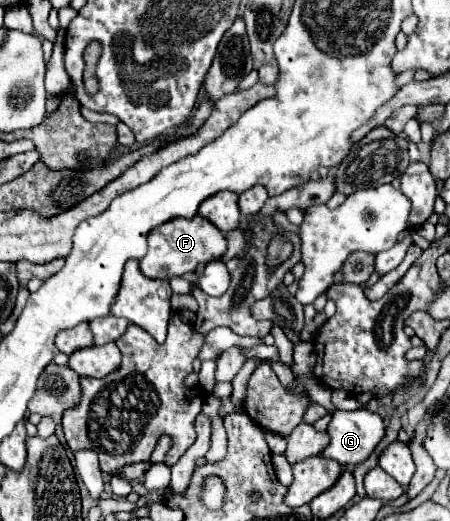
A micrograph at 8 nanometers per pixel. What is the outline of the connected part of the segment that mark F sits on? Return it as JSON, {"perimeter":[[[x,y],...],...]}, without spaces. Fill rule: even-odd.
{"perimeter":[[[196,214],[192,220],[168,220],[168,224],[162,224],[148,234],[148,252],[140,260],[140,270],[148,278],[170,280],[174,276],[188,276],[200,264],[222,260],[226,250],[228,242],[224,234],[210,220],[204,220],[204,216]]]}

